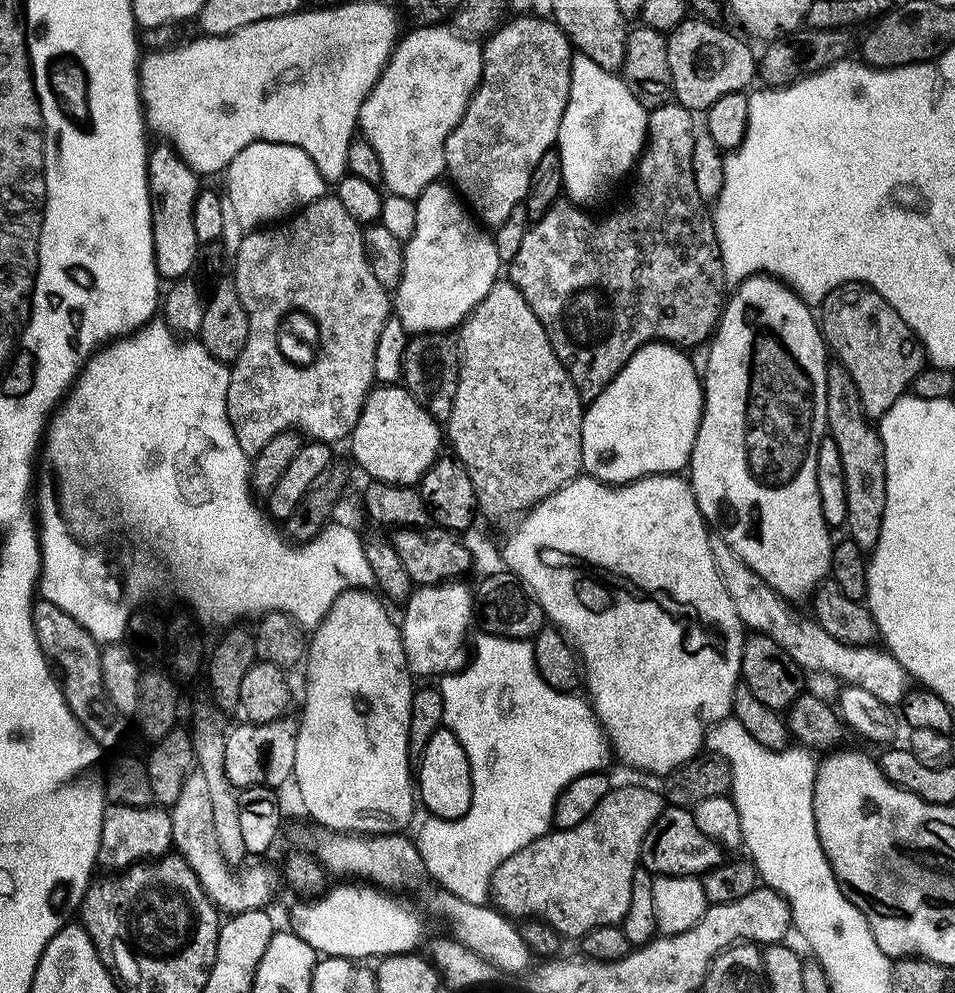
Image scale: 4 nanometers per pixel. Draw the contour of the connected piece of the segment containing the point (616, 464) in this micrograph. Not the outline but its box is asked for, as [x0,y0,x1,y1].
[581,340,704,484]

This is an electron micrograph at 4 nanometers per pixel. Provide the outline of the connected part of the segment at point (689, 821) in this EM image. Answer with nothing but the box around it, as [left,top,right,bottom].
[640,806,722,877]

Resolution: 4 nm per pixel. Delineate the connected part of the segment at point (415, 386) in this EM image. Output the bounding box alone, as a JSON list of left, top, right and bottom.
[400,332,460,422]

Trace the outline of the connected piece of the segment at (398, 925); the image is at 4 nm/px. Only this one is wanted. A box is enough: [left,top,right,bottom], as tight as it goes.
[290,882,424,962]

